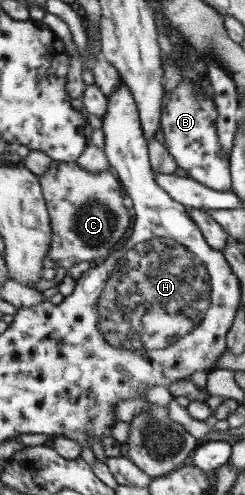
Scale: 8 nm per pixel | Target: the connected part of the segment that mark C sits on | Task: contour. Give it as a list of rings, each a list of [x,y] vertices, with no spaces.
[[[54,160],[51,168],[39,178],[54,229],[48,257],[56,263],[56,268],[67,270],[77,262],[111,256],[111,250],[123,240],[133,219],[123,204],[126,189],[118,175],[111,168],[103,172],[91,172],[77,161]]]

